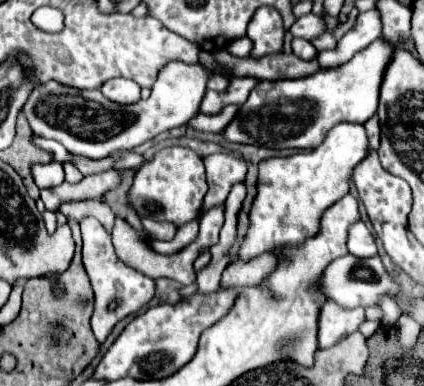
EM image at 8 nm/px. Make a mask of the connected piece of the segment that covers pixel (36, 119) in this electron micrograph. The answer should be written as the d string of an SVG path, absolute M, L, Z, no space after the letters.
M174 62L162 70L156 84L152 86L150 98L130 106L106 100L100 90L74 90L50 82L30 92L30 98L24 104L24 114L34 134L58 140L72 154L90 160L102 160L112 156L114 152L132 150L152 140L160 132L190 122L190 118L194 118L200 108L208 78L210 72L204 70L200 64L188 66Z

